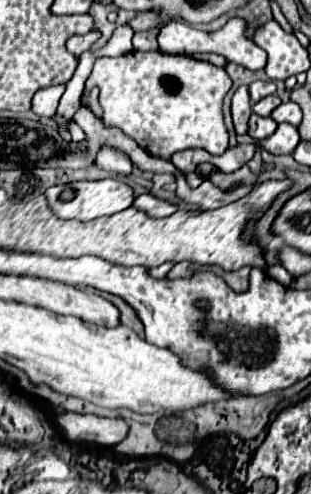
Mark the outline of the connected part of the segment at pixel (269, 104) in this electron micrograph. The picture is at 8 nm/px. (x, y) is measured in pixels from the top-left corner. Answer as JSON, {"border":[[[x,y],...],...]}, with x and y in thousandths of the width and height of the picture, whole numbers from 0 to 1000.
{"border":[[[871,190],[871,194],[846,198],[846,202],[833,202],[826,211],[814,211],[814,227],[833,231],[833,235],[865,235],[897,211],[904,211],[904,198],[891,190]]]}

